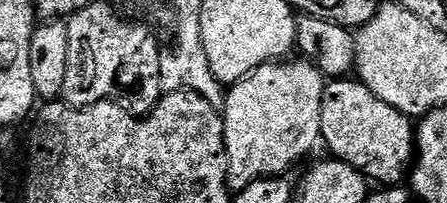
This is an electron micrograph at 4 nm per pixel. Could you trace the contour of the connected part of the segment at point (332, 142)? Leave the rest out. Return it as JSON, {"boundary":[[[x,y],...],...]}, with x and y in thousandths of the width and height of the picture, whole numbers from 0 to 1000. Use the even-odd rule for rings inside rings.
{"boundary":[[[743,384],[720,463],[716,685],[749,783],[792,818],[826,892],[850,916],[886,916],[915,862],[926,808],[931,631],[924,576],[899,562],[855,502],[796,384]]]}

